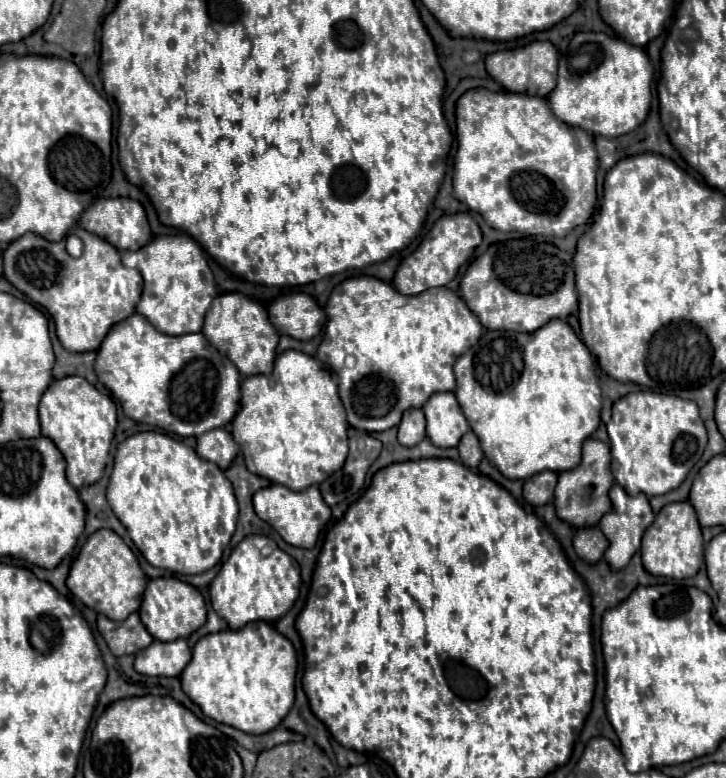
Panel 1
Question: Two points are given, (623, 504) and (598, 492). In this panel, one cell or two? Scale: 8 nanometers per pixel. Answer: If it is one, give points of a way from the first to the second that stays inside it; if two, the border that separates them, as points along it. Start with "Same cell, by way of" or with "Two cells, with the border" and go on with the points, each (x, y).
Two cells, with the border (598, 526), (602, 517), (606, 513), (613, 511), (608, 493), (612, 485), (616, 483)

